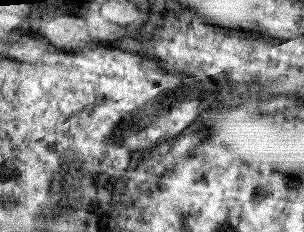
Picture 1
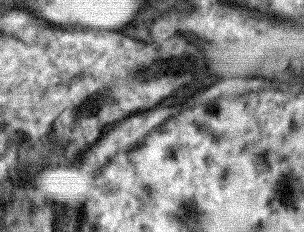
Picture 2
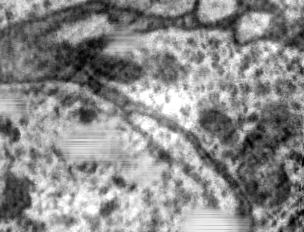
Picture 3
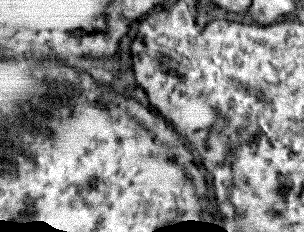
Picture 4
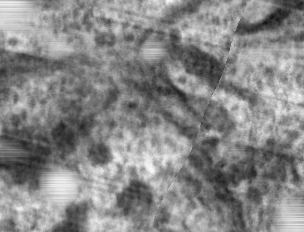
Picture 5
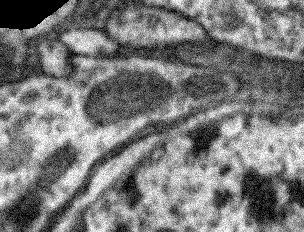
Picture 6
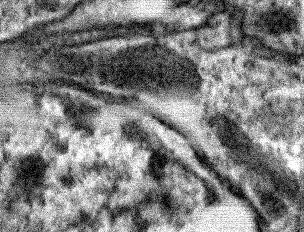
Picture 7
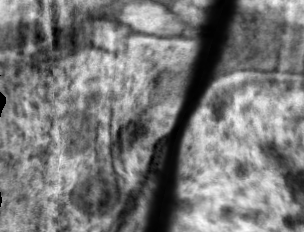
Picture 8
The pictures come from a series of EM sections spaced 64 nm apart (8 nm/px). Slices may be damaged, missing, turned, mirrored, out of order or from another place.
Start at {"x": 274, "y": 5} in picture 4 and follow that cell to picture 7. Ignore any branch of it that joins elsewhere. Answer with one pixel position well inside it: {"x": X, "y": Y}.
{"x": 175, "y": 19}

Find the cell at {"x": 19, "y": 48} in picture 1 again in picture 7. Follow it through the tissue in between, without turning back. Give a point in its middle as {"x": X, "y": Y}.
{"x": 216, "y": 34}

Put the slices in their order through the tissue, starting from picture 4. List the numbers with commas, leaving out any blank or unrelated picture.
4, 5, 1, 2, 3, 8, 6, 7

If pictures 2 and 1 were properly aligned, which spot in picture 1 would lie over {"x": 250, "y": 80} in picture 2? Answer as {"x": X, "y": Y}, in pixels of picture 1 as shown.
{"x": 274, "y": 98}

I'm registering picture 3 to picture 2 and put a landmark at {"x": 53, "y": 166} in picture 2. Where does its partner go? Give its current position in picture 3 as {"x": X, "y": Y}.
{"x": 244, "y": 178}

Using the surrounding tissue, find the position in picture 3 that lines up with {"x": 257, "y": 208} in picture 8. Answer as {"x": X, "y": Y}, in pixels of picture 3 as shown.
{"x": 63, "y": 213}

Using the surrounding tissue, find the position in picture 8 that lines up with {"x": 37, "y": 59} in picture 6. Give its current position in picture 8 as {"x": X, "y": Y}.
{"x": 102, "y": 40}

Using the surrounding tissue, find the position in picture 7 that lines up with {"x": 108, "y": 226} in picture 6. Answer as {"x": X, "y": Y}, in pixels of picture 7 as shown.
{"x": 181, "y": 199}

